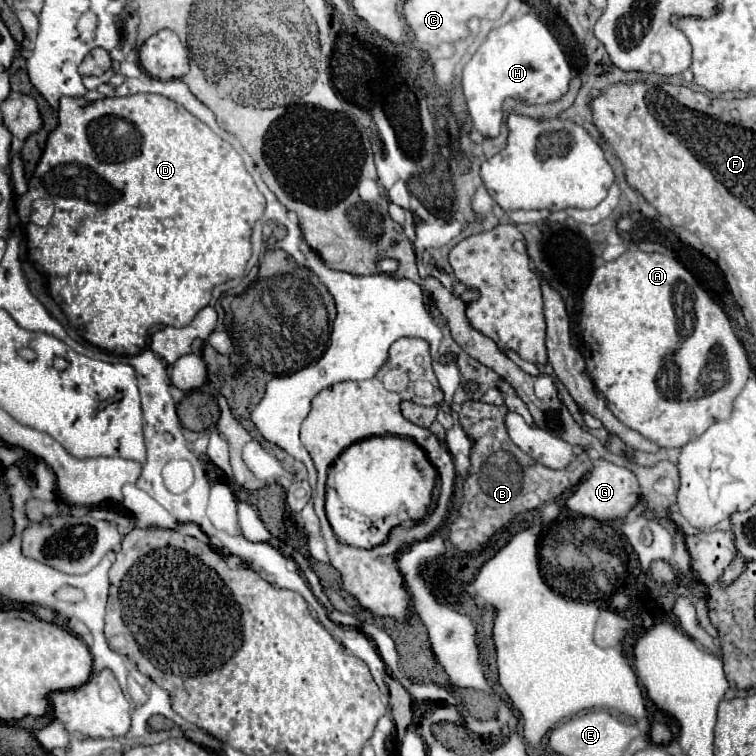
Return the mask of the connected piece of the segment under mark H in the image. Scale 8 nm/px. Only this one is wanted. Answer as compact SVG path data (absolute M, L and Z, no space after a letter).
M532 13L522 15L516 21L510 21L498 29L492 29L484 43L476 49L472 59L464 65L462 71L462 91L466 99L468 113L472 117L474 129L482 133L484 137L498 137L502 129L502 119L504 119L504 101L506 97L518 97L528 105L540 105L540 103L550 103L558 101L570 85L570 65L564 57L564 51L560 49L558 41L550 33L550 29Z

